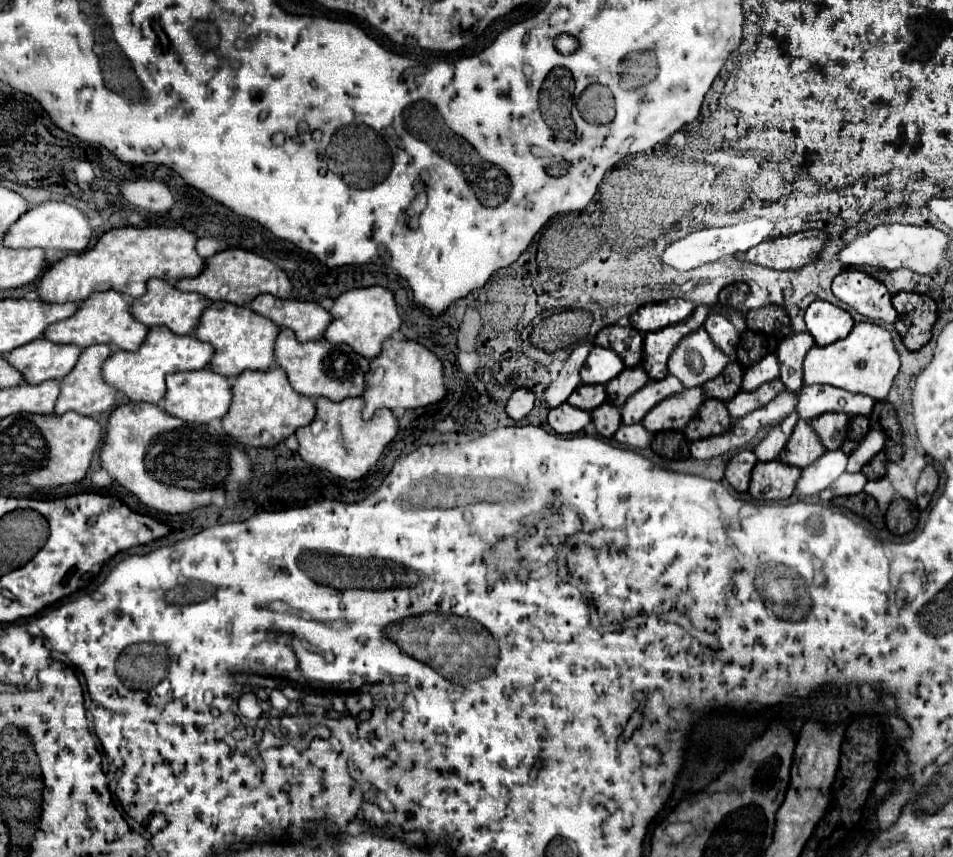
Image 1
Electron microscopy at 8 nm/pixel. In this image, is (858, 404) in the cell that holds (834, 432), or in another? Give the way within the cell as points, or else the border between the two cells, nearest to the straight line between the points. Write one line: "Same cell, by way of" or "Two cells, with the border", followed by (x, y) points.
Two cells, with the border (809, 421), (813, 420), (814, 418), (817, 418), (818, 416), (821, 416), (822, 414), (832, 412), (844, 413), (847, 414), (849, 417)

